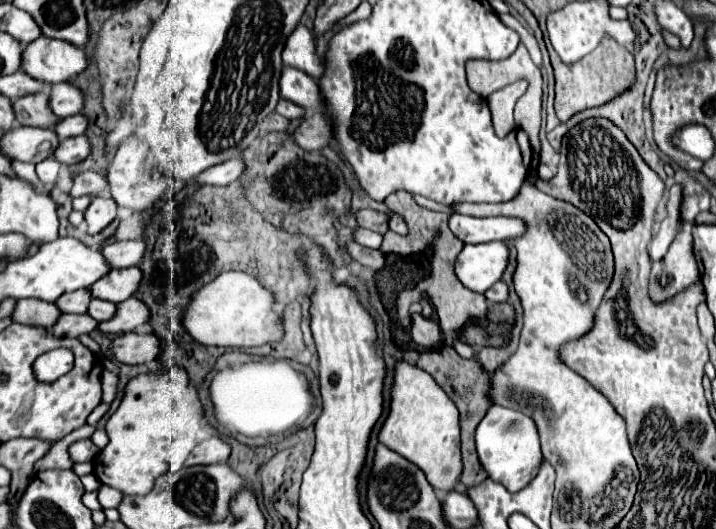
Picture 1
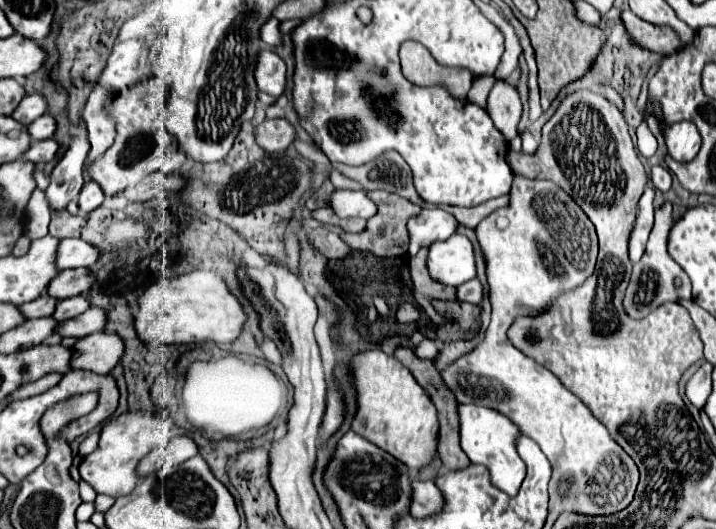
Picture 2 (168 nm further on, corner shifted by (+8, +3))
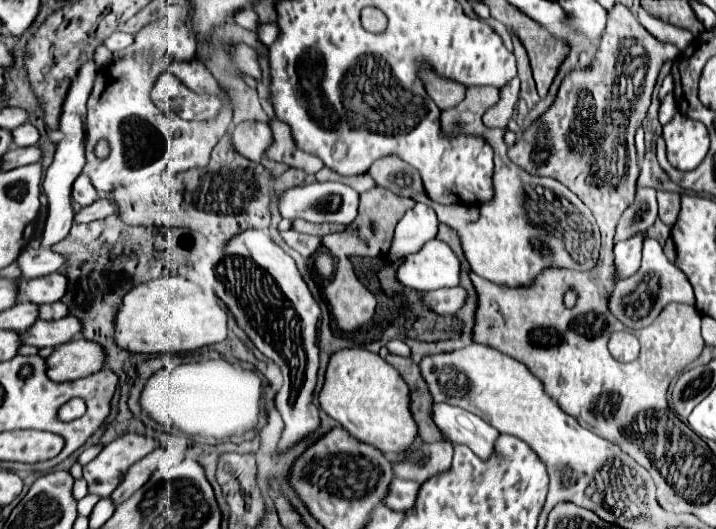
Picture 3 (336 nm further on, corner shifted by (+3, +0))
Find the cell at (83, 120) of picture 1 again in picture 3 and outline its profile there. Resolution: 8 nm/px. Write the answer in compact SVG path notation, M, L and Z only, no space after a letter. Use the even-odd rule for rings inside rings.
M30 122L14 128L12 130L12 136L14 136L14 142L18 146L32 146L32 144L38 144L38 140L40 140L38 128L34 124L30 124Z

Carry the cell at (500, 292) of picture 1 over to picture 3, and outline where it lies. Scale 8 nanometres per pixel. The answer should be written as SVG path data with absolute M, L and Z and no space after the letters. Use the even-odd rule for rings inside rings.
M462 286L442 288L442 290L424 294L426 306L442 316L454 316L458 310L462 310L462 306L466 304L466 298L468 298L468 292Z

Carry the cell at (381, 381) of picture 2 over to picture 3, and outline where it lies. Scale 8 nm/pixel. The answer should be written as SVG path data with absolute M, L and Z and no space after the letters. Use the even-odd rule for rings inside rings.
M346 348L332 354L318 402L320 408L338 420L354 438L380 448L386 454L404 452L412 448L418 438L418 424L412 420L408 384L404 384L404 378L396 368L370 350Z

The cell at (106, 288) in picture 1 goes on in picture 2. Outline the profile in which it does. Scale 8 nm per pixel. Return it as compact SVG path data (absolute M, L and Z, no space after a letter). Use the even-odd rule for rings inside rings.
M65 269L51 279L47 285L47 295L67 299L81 295L87 289L91 289L91 273L87 273L87 269Z

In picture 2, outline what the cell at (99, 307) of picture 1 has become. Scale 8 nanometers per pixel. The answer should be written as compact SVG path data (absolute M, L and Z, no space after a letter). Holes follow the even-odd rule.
M69 297L69 299L63 299L57 303L55 311L53 311L53 319L55 321L65 321L65 319L71 319L71 317L77 317L79 313L83 313L85 309L89 309L87 301L83 301L83 297Z

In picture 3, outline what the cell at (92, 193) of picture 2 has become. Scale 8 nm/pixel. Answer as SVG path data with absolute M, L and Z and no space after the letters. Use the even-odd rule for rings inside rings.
M80 174L78 180L74 182L72 200L78 202L80 206L90 206L92 202L98 200L98 192L96 192L96 188L92 188L92 182L88 180L86 174Z

